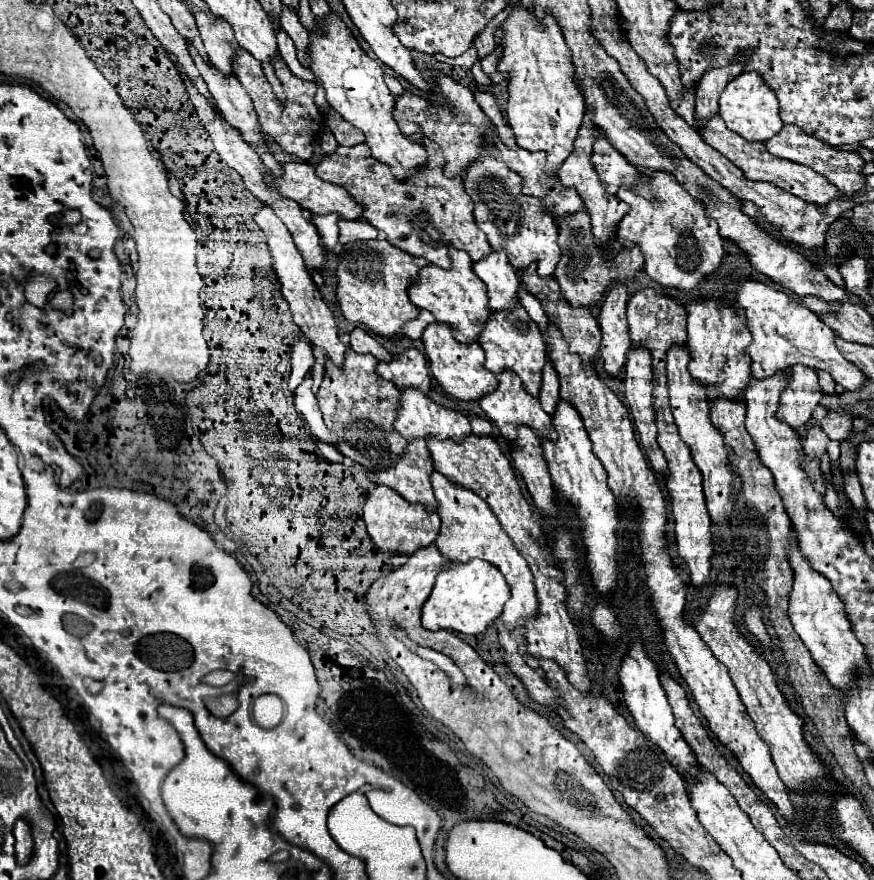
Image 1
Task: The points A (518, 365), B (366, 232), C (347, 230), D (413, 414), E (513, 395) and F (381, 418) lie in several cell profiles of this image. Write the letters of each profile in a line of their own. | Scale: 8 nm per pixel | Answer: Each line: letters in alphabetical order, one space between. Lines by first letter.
A
B C
D
E
F

